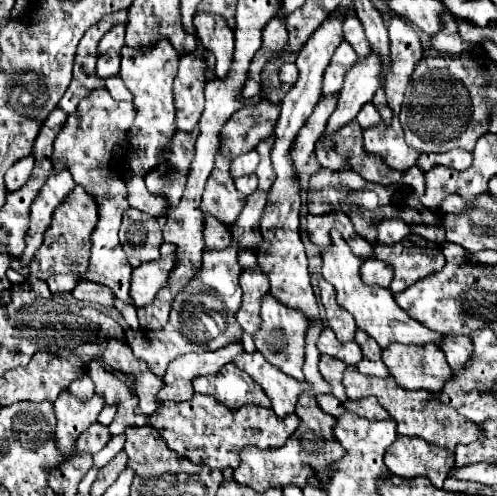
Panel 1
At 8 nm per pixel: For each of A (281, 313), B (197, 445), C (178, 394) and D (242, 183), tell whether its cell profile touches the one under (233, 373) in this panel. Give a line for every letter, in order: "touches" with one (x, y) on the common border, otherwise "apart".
A: apart
B: touches (234, 408)
C: touches (207, 375)
D: apart

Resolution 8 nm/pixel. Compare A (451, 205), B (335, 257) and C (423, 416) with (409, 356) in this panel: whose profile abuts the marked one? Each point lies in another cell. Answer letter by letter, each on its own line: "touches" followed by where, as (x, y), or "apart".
A: apart
B: touches (411, 344)
C: touches (407, 390)

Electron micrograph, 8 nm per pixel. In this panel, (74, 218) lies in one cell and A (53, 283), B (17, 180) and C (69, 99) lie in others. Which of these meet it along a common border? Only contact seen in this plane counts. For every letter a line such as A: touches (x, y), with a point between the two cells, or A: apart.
A: touches (63, 273)
B: apart
C: apart

